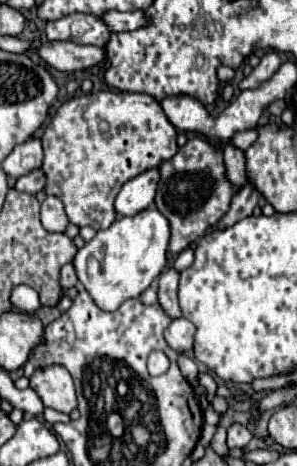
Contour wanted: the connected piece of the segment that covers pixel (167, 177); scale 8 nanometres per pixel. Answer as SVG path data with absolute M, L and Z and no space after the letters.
M193 137L177 151L177 155L165 161L161 167L161 181L157 187L155 205L171 223L171 239L169 249L173 253L181 253L193 241L197 241L207 229L215 227L215 223L227 213L229 201L233 197L233 187L225 179L225 165L221 149L209 145L201 137Z

